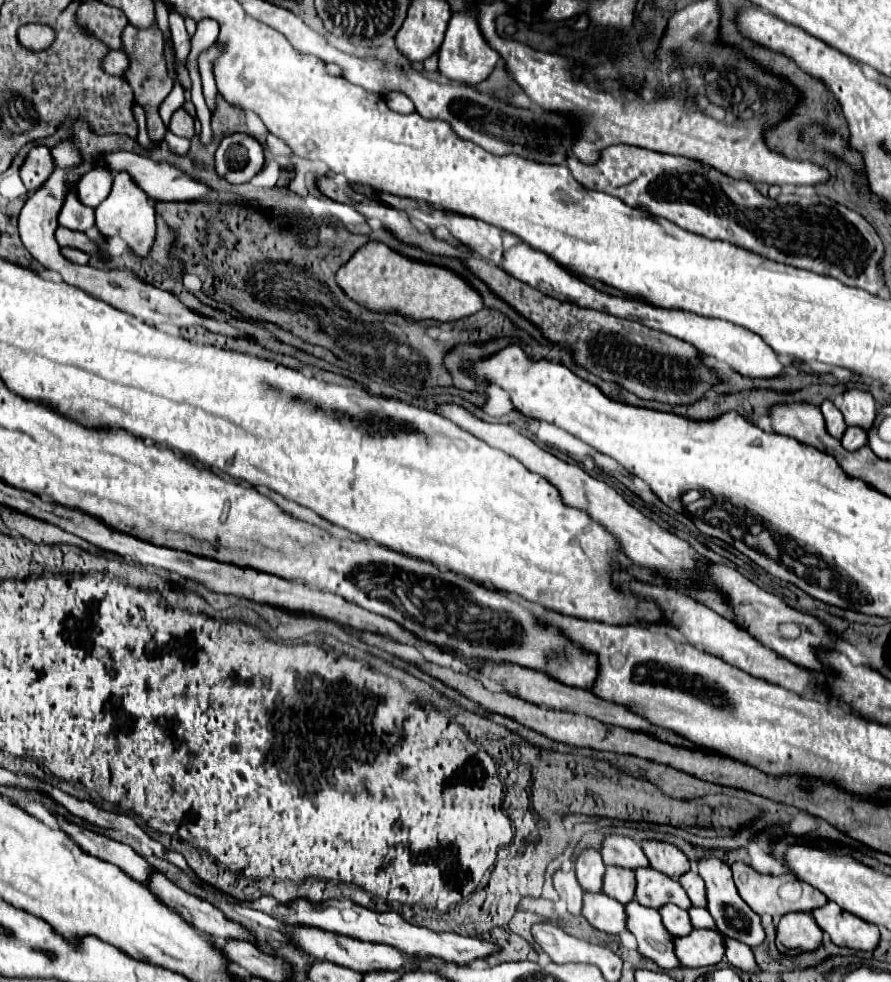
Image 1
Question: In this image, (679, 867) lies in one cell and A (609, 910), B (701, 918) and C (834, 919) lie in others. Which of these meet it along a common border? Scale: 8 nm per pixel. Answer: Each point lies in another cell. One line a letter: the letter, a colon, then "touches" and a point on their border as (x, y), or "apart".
A: apart
B: apart
C: apart

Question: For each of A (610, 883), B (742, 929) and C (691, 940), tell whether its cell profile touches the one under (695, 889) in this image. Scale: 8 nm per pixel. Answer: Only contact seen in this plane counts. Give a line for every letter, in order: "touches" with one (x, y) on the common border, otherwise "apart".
A: apart
B: touches (704, 884)
C: apart

